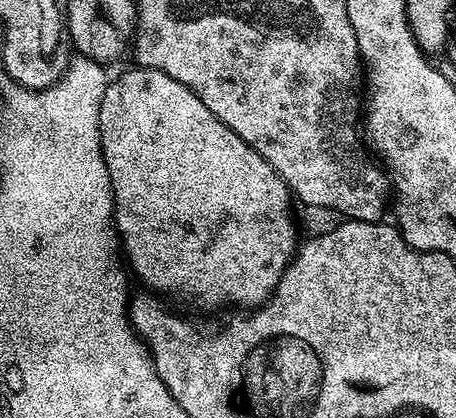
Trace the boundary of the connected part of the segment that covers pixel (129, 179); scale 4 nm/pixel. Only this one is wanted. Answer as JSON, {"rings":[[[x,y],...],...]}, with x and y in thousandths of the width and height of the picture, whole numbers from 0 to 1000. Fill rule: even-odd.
{"rings":[[[289,160],[289,172],[261,182],[241,194],[230,215],[230,234],[221,234],[221,273],[217,275],[217,318],[230,397],[239,407],[243,462],[252,467],[252,512],[248,533],[259,572],[265,577],[265,603],[276,629],[287,629],[285,648],[316,679],[316,691],[346,703],[351,711],[386,708],[410,727],[439,727],[445,737],[480,737],[487,727],[518,727],[524,742],[559,742],[586,725],[594,701],[621,663],[621,648],[638,629],[651,600],[647,574],[647,536],[638,529],[638,478],[643,462],[621,428],[564,368],[564,359],[548,354],[526,325],[493,292],[476,285],[463,266],[397,196],[371,187],[371,177],[353,177],[353,167],[333,163]]]}

